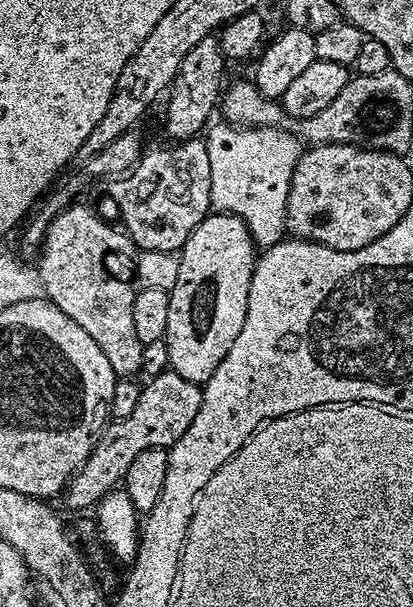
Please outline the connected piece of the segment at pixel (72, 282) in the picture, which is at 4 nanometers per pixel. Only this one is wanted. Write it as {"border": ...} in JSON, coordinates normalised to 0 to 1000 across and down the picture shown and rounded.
{"border":[[[300,384],[291,392],[262,392],[247,405],[184,415],[92,415],[92,443],[111,468],[116,496],[150,507],[179,534],[252,568],[257,593],[291,623],[339,616],[344,560],[324,547],[324,407]]]}

